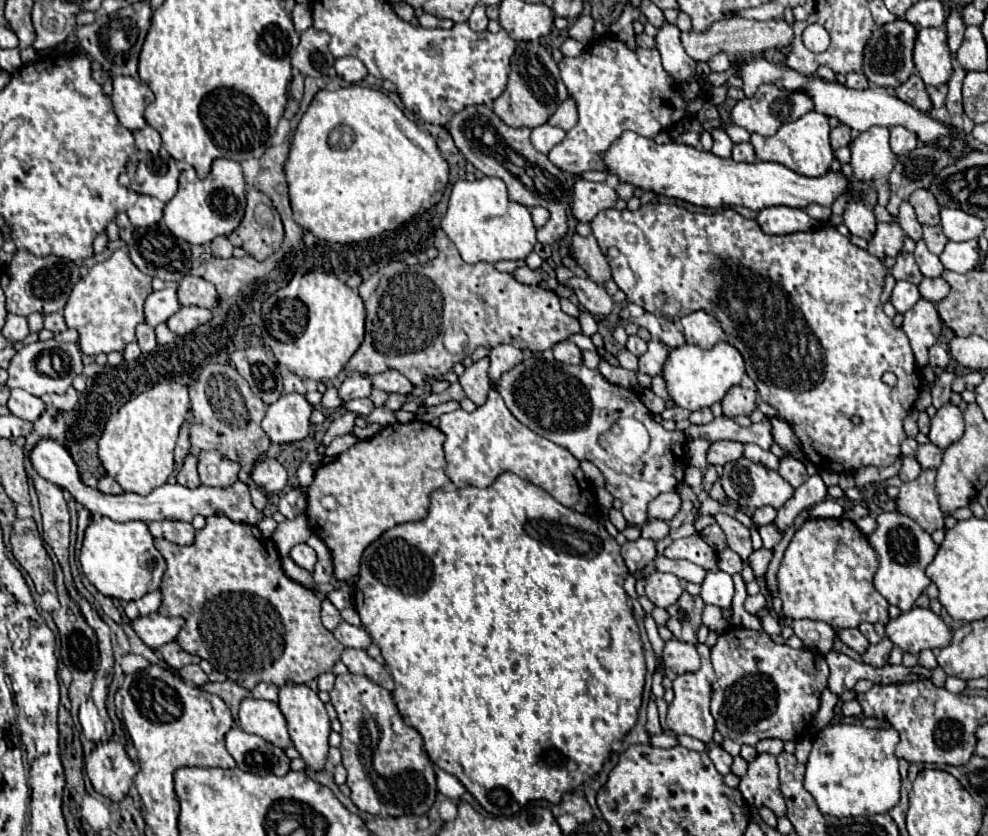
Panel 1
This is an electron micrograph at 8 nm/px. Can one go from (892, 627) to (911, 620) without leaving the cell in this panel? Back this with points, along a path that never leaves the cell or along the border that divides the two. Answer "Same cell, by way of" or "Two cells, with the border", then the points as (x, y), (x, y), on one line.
Same cell, by way of (901, 623)

